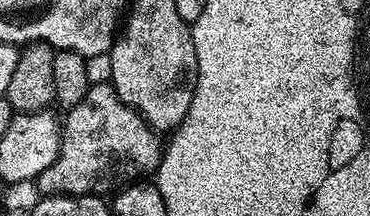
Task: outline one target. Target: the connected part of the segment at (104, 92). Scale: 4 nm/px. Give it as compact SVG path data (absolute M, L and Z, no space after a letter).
M91 85L88 95L65 114L62 126L62 146L58 157L36 179L39 194L57 195L60 197L85 197L87 195L110 195L115 191L137 182L145 173L153 174L162 162L163 142L158 142L159 134L151 129L150 124L132 107L128 107L116 95L114 86Z

